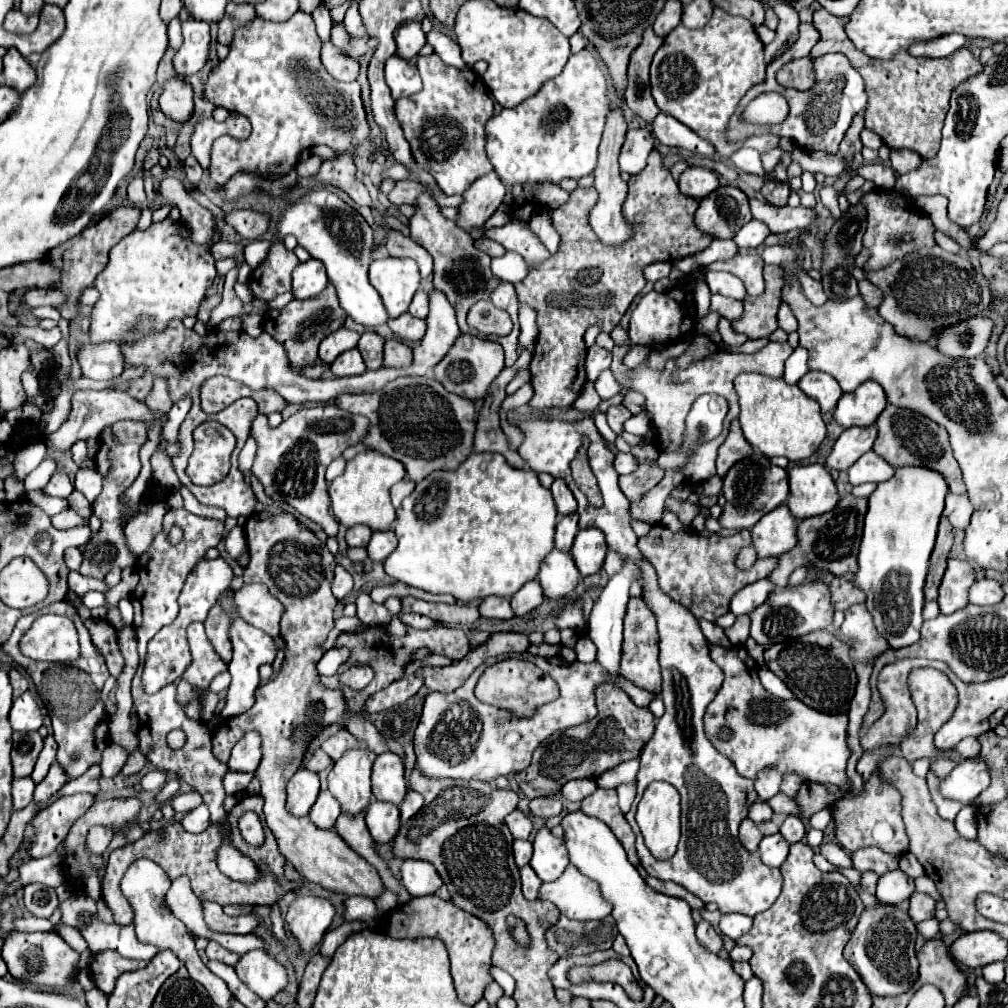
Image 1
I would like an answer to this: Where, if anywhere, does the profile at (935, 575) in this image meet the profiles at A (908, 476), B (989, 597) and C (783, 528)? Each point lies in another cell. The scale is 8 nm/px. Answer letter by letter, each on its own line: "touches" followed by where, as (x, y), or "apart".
A: touches (930, 557)
B: apart
C: apart

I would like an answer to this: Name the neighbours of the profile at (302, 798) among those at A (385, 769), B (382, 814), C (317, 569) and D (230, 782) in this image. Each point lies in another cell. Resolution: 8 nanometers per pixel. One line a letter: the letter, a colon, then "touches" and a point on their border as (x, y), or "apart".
A: apart
B: apart
C: touches (286, 797)
D: apart

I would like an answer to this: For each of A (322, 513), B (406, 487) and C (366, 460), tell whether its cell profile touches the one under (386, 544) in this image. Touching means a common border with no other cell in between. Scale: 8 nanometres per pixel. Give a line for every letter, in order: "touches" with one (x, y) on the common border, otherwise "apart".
A: apart
B: apart
C: touches (382, 530)

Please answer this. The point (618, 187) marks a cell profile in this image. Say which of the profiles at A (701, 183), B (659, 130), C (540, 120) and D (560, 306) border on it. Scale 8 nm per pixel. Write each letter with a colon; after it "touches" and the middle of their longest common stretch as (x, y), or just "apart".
A: apart
B: apart
C: touches (600, 141)
D: touches (623, 215)

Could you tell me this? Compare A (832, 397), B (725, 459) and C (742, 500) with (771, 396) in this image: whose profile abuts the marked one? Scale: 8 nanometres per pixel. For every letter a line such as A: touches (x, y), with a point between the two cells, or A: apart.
A: touches (810, 397)
B: touches (743, 434)
C: touches (761, 452)

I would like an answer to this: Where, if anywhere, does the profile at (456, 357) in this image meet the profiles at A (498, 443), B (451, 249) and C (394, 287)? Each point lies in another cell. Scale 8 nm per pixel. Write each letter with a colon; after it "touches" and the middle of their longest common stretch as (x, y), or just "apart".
A: touches (493, 381)
B: touches (470, 333)
C: apart

